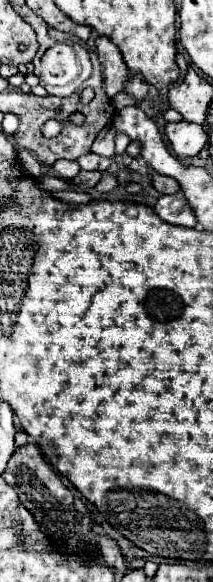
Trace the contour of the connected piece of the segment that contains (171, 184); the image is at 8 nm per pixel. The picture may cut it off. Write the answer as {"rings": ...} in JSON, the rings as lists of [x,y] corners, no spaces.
{"rings":[[[148,168],[148,171],[152,173],[152,183],[154,183],[154,187],[160,191],[160,193],[178,193],[178,191],[182,191],[182,187],[180,187],[180,183],[176,181],[176,179],[172,179],[172,177],[166,177],[166,175],[158,175],[158,173],[154,173],[152,168]]]}

